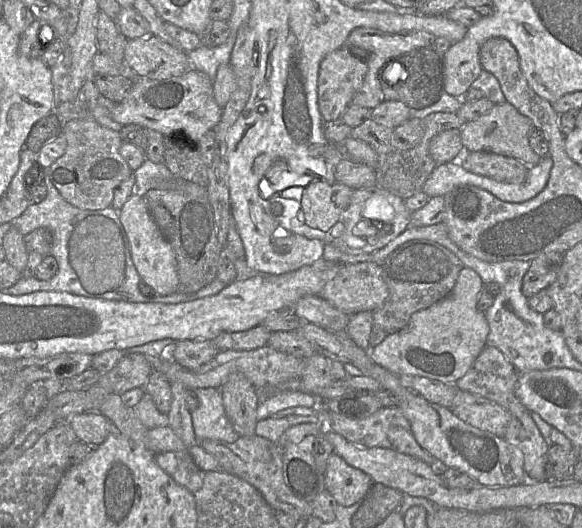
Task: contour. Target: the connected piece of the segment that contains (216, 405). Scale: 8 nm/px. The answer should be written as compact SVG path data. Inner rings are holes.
M198 388L193 393L199 401L198 407L190 412L197 443L206 439L235 442L239 434L226 416L220 390Z

